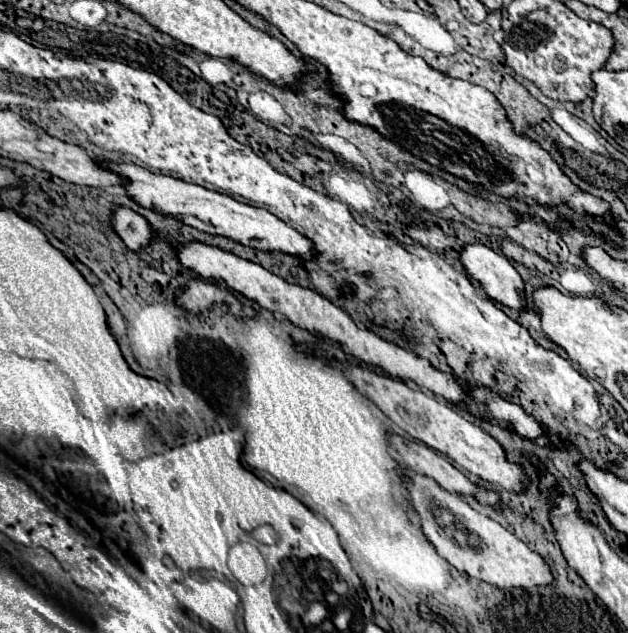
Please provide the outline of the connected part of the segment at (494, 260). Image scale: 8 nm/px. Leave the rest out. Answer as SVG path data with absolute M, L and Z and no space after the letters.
M480 243L464 247L460 255L466 271L482 283L490 299L510 309L528 309L524 281L506 257Z

